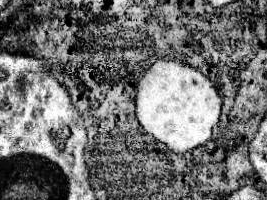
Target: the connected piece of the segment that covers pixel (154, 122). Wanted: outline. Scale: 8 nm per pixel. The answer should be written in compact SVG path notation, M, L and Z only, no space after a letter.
M157 60L139 80L135 96L135 114L139 124L157 142L167 144L173 152L183 154L211 138L213 126L219 124L223 98L209 76L177 60Z

